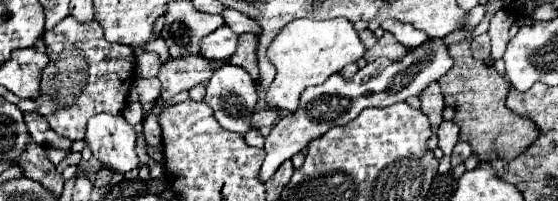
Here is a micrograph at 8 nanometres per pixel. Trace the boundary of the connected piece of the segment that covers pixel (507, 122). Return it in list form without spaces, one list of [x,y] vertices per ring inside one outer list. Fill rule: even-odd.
[[[470,41],[452,45],[450,55],[454,59],[454,67],[438,83],[446,105],[454,105],[456,109],[454,123],[460,127],[460,141],[470,143],[480,161],[510,161],[522,155],[540,135],[540,129],[534,121],[520,117],[506,107],[506,97],[510,91],[508,79],[500,77],[498,71],[486,61],[476,61],[470,51]]]

